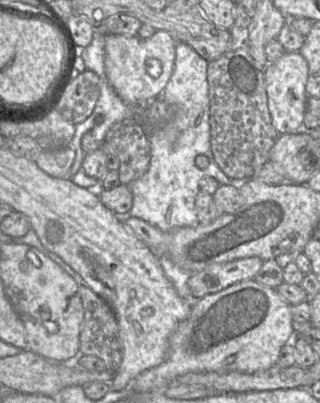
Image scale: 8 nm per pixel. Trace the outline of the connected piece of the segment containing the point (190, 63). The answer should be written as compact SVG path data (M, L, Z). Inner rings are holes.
M176 41L175 61L172 75L165 86L160 97L172 109L169 120L159 126L148 127L148 140L150 145L150 163L147 171L138 179L127 186L133 195L132 208L129 216L139 218L147 223L158 227L162 231L170 231L175 228L195 226L198 224L195 199L199 192L199 180L204 176L210 176L218 181L220 185L235 185L242 181L233 181L216 164L210 145L210 104L207 81L208 61L202 58L188 44ZM205 155L209 165L200 169L195 165L195 158Z

